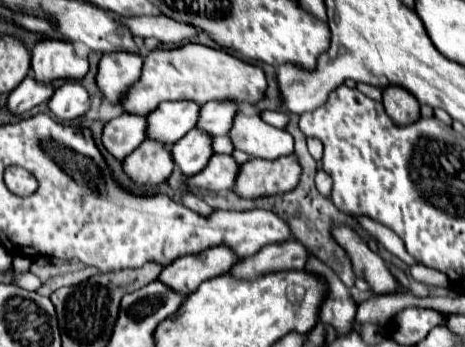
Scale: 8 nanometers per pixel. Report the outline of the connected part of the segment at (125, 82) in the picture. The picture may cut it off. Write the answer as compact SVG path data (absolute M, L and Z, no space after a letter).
M104 54L98 66L96 84L110 104L122 104L126 92L138 82L142 58L134 54Z

